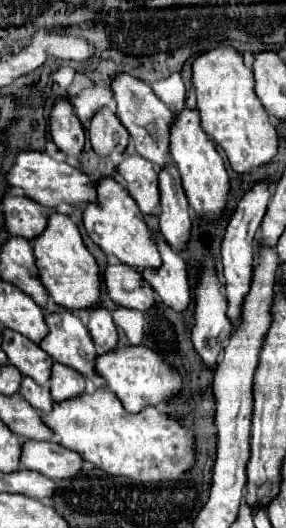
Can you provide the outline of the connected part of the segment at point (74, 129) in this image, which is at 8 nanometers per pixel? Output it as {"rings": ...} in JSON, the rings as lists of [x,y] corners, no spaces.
{"rings":[[[59,99],[51,113],[51,139],[67,157],[79,159],[85,145],[85,131],[73,113],[73,105]]]}

